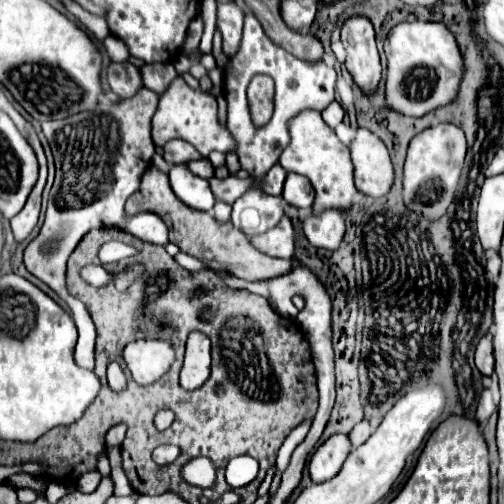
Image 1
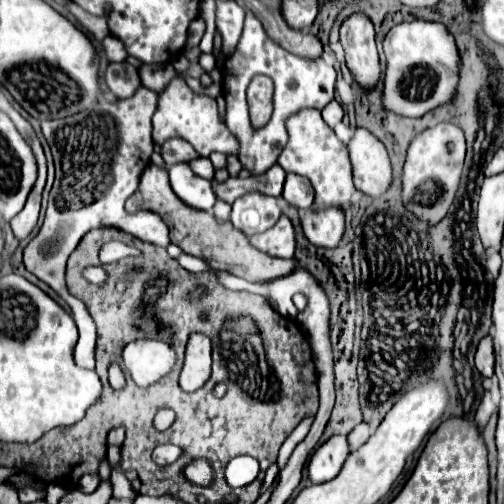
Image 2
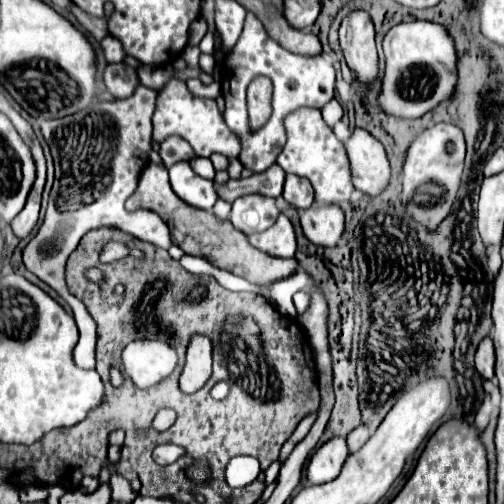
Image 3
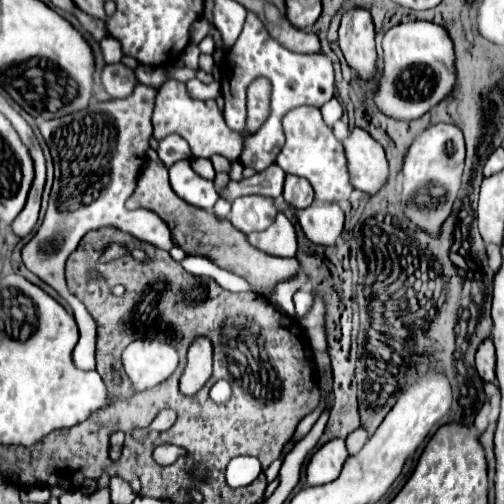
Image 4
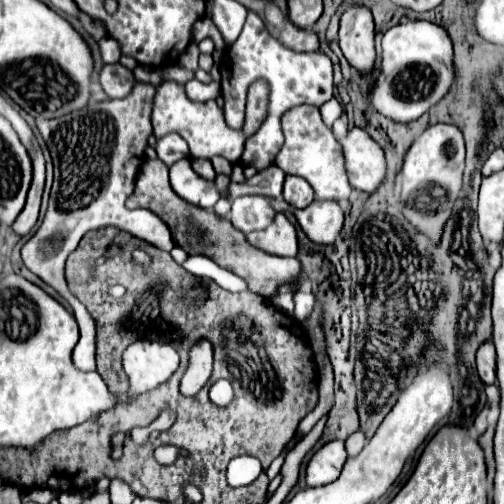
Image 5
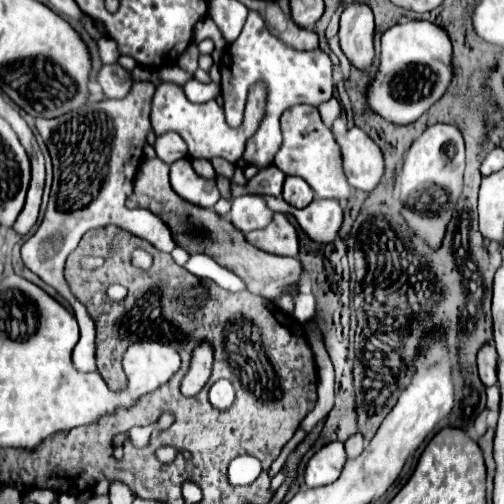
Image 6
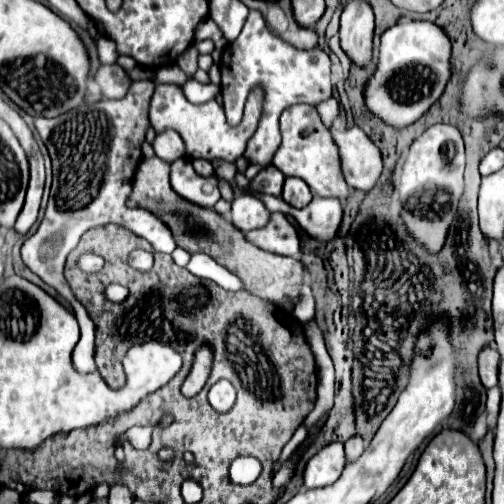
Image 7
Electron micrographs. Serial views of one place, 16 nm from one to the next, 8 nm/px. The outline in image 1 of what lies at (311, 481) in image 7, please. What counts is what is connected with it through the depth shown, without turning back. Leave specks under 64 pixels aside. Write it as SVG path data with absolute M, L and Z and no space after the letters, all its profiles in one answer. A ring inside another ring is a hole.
M334 434L332 438L328 438L310 458L310 480L320 484L334 478L340 472L348 454L350 442L346 434Z

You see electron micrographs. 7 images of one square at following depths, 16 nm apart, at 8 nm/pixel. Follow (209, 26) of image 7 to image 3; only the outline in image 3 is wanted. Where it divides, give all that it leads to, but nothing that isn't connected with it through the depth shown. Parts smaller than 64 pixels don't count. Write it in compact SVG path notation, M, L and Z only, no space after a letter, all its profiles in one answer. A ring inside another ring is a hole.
M198 18L192 26L190 26L190 40L188 44L198 44L208 32L208 22L204 18Z

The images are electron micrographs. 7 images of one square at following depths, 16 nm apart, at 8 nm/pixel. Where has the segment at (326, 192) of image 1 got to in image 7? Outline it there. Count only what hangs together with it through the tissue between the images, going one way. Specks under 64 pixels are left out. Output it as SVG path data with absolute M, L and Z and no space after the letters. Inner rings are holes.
M294 104L286 108L280 116L280 132L282 132L282 144L276 150L272 164L280 168L284 176L302 178L312 188L314 196L326 196L326 198L332 196L338 200L346 200L350 196L350 188L340 170L336 144L332 142L332 136L328 128L322 124L314 106Z

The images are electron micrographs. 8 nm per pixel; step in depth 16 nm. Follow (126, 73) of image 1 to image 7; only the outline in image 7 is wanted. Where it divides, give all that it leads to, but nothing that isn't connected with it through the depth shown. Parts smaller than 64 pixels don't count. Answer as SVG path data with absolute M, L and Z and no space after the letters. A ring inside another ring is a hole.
M118 64L100 66L94 76L94 82L100 86L104 98L122 98L130 86L130 78Z

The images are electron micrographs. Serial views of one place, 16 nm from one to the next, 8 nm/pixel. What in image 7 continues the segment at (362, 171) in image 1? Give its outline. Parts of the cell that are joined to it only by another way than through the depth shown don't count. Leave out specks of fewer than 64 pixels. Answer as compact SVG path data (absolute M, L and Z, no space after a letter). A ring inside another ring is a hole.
M350 126L344 132L328 128L340 152L340 164L348 186L368 192L380 178L382 156L376 144L358 128Z

